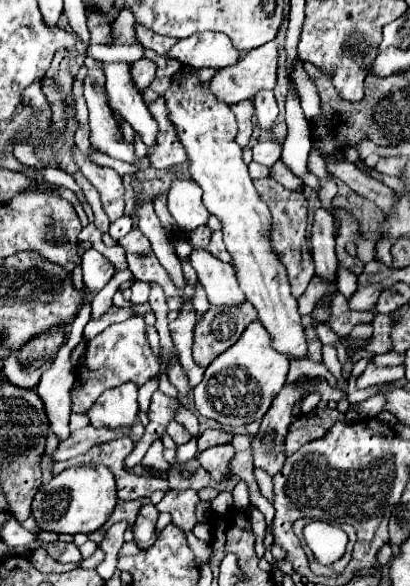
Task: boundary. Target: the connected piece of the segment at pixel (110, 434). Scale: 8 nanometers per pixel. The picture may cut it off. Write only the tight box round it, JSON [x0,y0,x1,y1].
[53,427,131,461]

